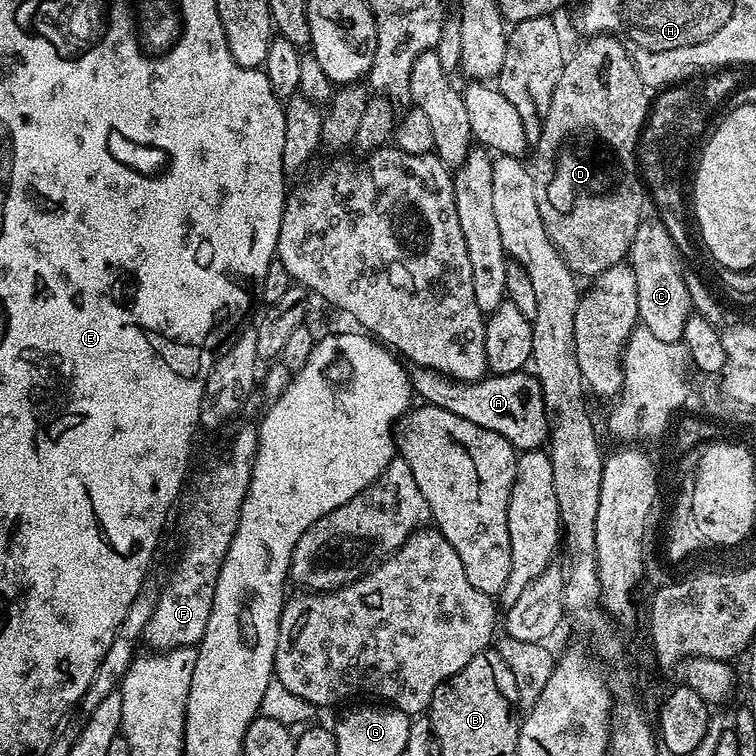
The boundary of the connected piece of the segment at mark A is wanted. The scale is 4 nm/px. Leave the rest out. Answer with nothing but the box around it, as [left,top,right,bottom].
[410,367,550,450]

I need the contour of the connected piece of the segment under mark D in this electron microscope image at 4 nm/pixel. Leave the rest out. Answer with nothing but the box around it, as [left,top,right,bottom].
[534,34,650,278]

